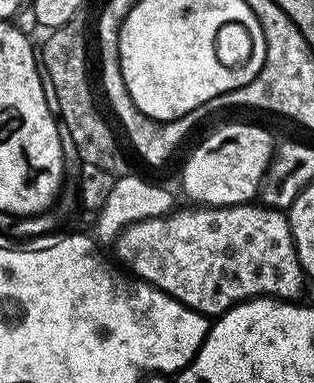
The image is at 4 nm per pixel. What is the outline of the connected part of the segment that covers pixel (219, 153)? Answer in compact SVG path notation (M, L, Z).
M223 124L211 132L191 152L183 164L179 184L188 201L209 208L223 208L226 204L249 204L258 197L263 175L275 155L277 140L267 128L259 124Z

